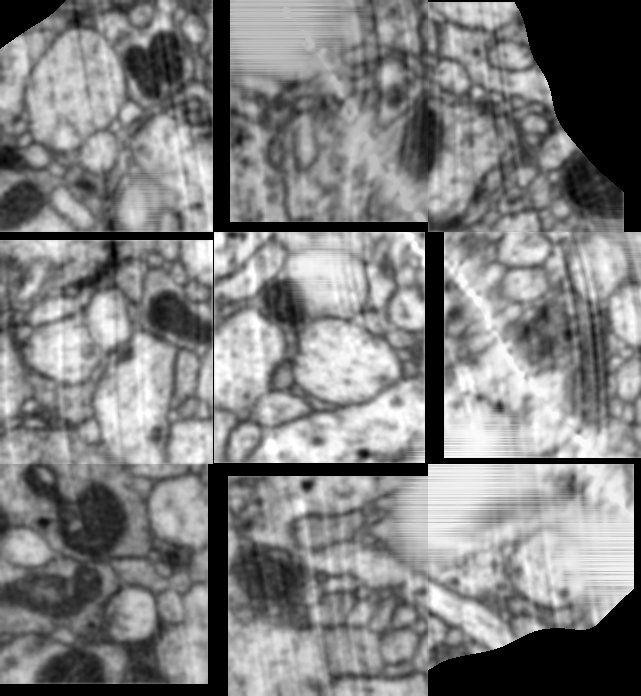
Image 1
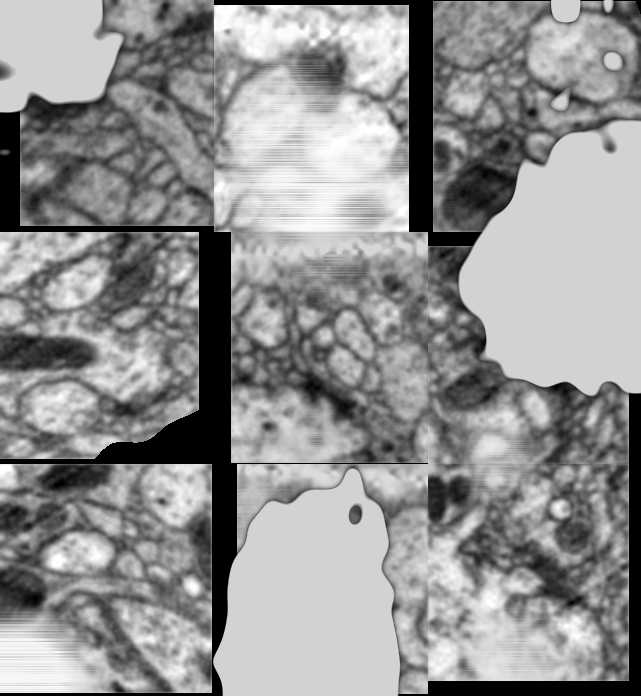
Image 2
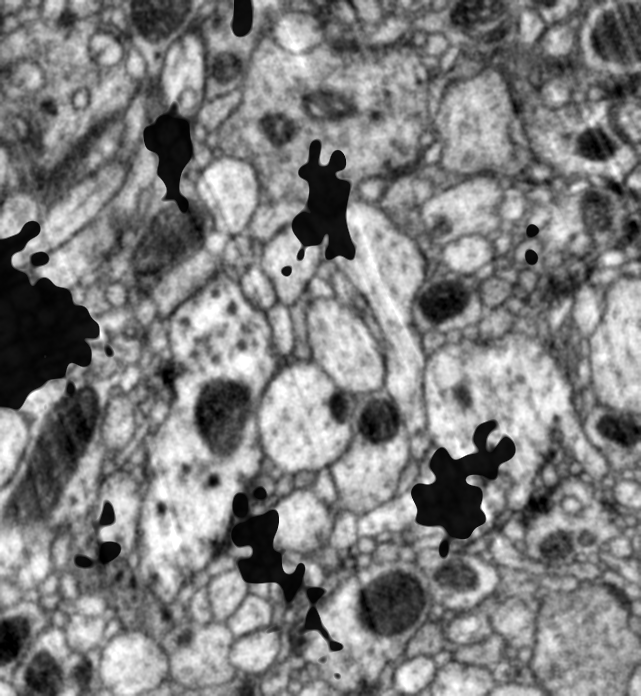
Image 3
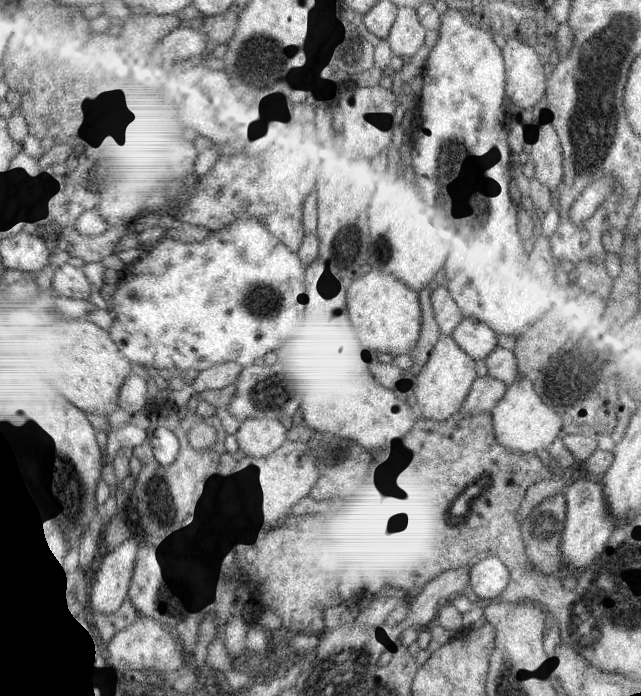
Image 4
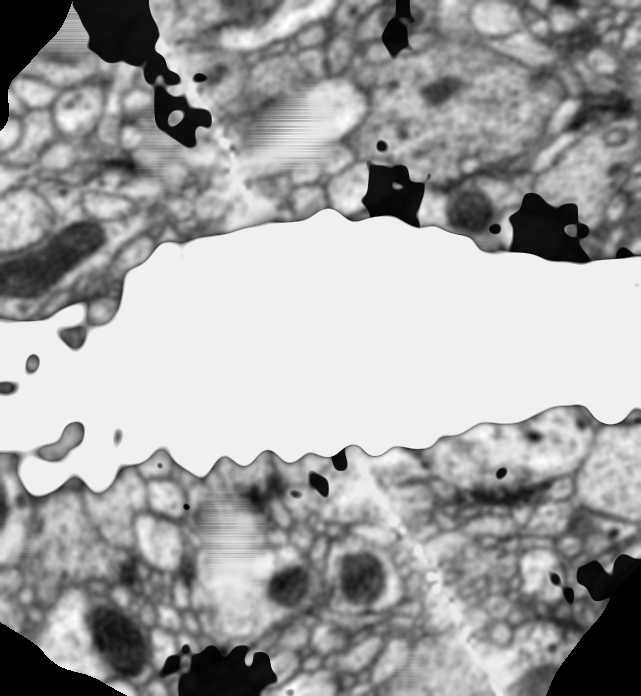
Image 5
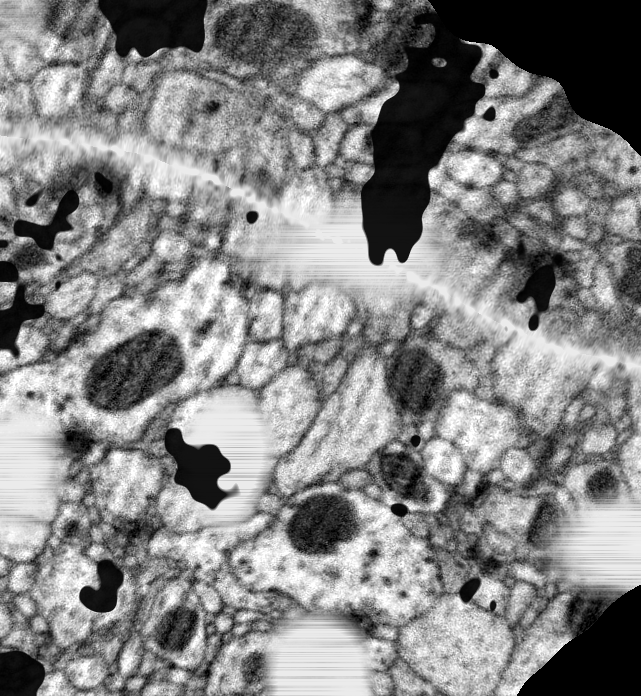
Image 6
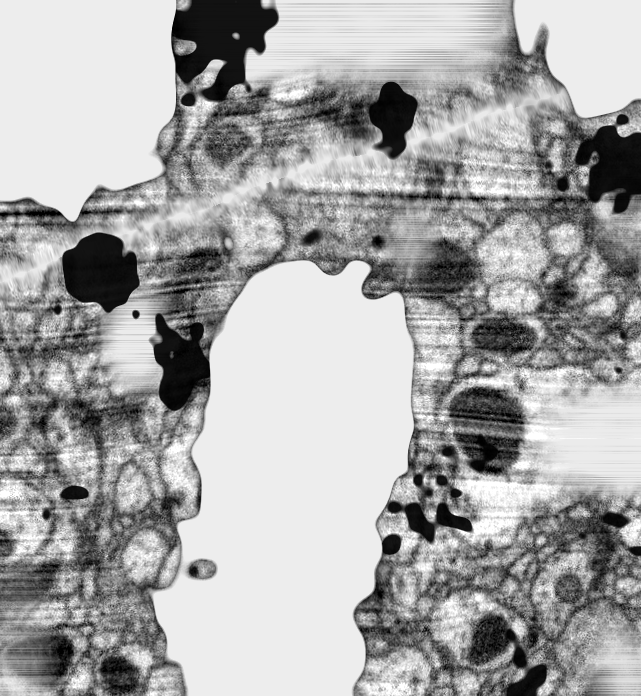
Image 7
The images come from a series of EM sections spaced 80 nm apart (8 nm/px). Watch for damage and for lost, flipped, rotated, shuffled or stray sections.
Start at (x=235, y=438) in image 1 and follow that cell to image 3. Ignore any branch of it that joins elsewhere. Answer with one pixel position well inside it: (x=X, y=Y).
(x=256, y=284)

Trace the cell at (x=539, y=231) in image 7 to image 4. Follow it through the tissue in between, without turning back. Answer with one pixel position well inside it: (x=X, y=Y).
(x=268, y=487)

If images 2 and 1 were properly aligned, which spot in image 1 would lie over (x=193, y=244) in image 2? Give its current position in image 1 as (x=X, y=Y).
(x=637, y=350)

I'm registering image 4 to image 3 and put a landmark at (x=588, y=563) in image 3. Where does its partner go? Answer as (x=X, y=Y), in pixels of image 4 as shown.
(x=67, y=157)

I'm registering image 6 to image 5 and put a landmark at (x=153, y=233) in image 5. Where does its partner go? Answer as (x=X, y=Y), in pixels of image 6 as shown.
(x=98, y=272)

